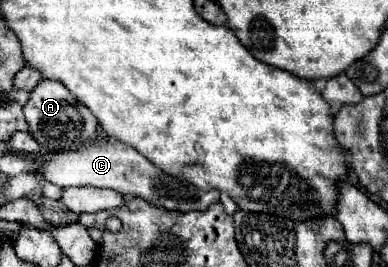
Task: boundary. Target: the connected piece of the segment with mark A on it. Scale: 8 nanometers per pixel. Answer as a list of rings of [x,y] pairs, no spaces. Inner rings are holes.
[[[42,80],[34,90],[24,106],[24,114],[30,126],[30,134],[34,140],[48,150],[60,150],[60,148],[78,148],[86,140],[92,140],[98,132],[98,120],[96,116],[80,102],[72,92],[58,80]]]

